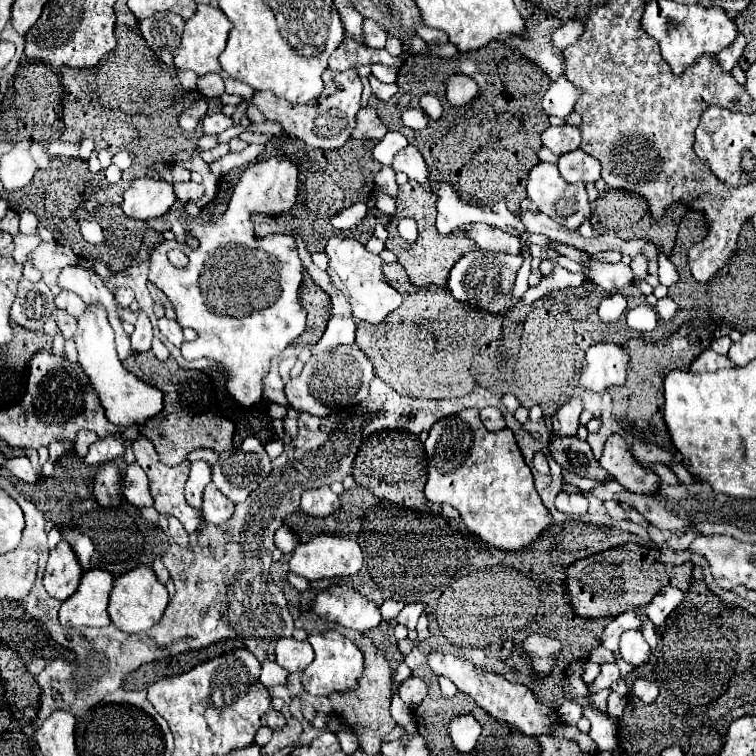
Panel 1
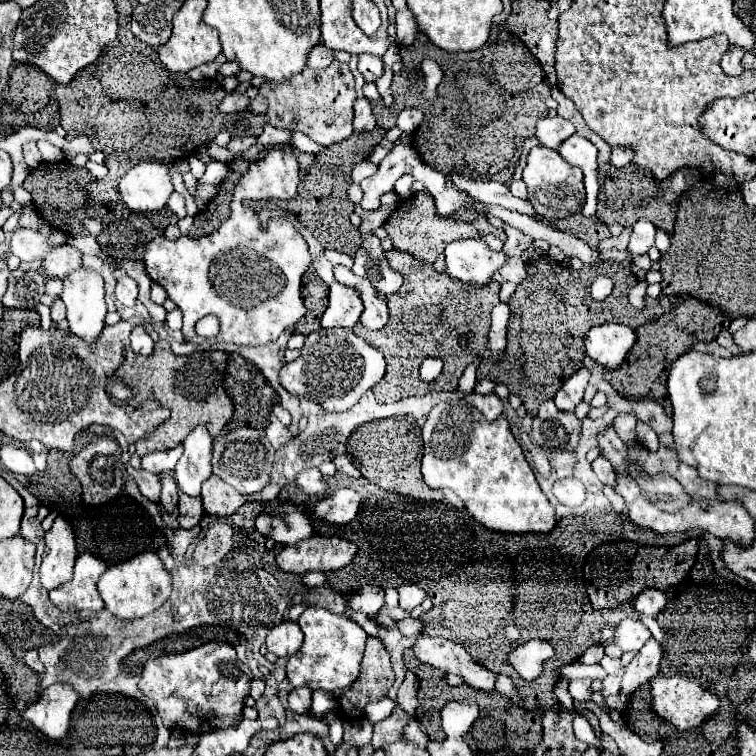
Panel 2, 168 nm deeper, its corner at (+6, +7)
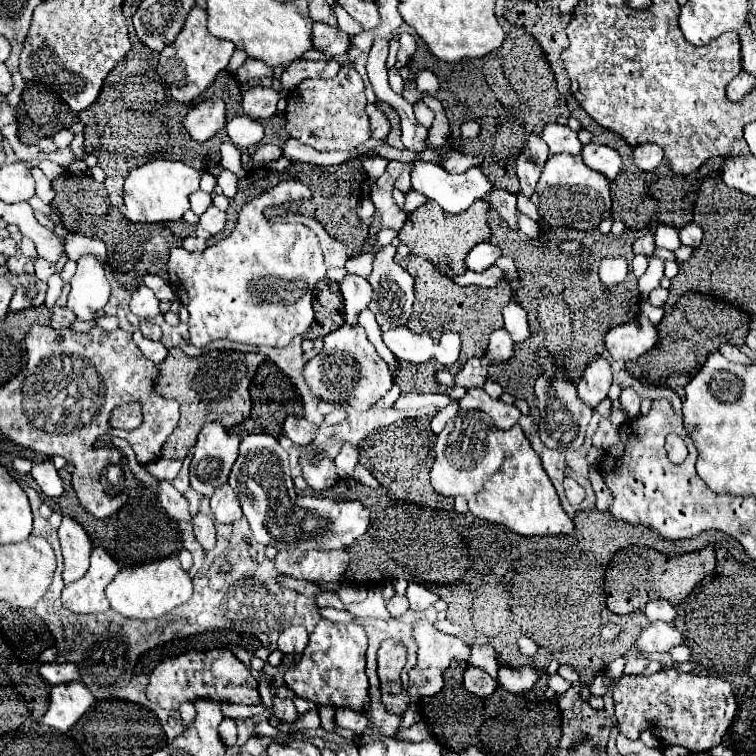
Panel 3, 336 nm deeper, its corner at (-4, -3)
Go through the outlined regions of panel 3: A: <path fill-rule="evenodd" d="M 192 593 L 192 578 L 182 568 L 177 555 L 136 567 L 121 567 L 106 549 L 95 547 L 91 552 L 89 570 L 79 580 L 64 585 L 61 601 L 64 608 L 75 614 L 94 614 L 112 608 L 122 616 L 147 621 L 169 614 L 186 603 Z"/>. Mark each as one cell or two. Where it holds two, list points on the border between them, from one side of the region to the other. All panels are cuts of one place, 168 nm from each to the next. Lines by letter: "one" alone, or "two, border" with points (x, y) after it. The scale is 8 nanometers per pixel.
A: two, border (121, 567), (104, 589), (104, 594), (110, 607)

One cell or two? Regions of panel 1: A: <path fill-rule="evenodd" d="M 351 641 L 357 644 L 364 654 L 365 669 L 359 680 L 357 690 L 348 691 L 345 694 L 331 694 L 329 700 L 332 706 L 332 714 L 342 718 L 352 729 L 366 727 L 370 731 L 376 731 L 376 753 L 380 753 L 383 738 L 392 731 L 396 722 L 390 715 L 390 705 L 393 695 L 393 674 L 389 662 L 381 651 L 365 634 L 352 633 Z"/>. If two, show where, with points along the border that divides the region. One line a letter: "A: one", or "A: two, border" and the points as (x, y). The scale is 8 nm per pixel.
A: one

